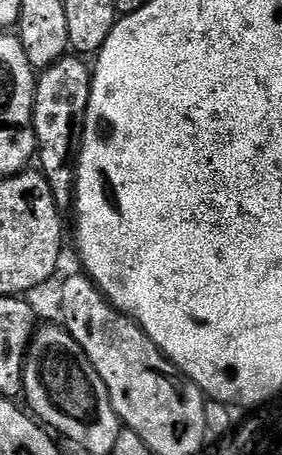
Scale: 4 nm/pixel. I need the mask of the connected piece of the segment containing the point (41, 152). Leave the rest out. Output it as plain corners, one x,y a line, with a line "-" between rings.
78,56
56,60
37,75
34,84
34,131
38,141
36,162
56,196
59,210
66,212
74,205
74,181
78,178
78,147
82,127
86,124
92,70

